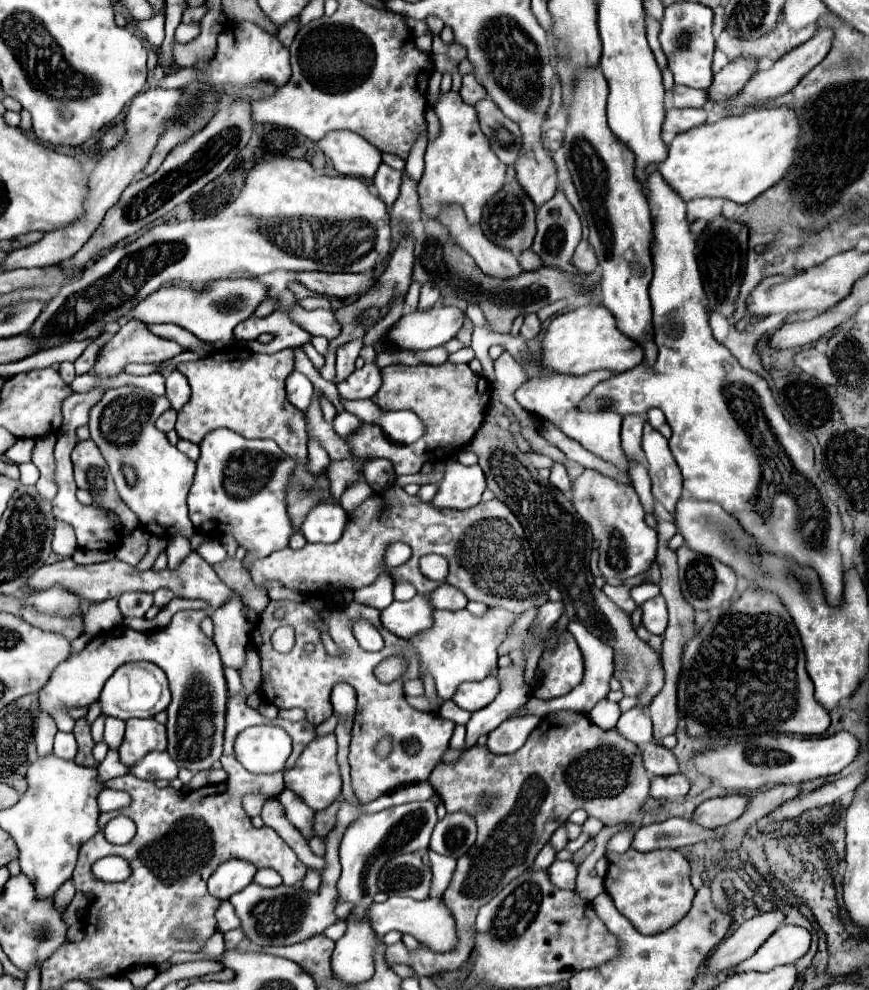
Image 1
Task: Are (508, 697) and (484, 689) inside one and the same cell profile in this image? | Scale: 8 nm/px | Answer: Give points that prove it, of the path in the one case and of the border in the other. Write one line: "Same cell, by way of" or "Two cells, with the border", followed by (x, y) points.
Two cells, with the border (472, 713), (482, 710), (485, 706), (489, 706), (497, 698), (501, 691), (501, 681), (498, 676)

